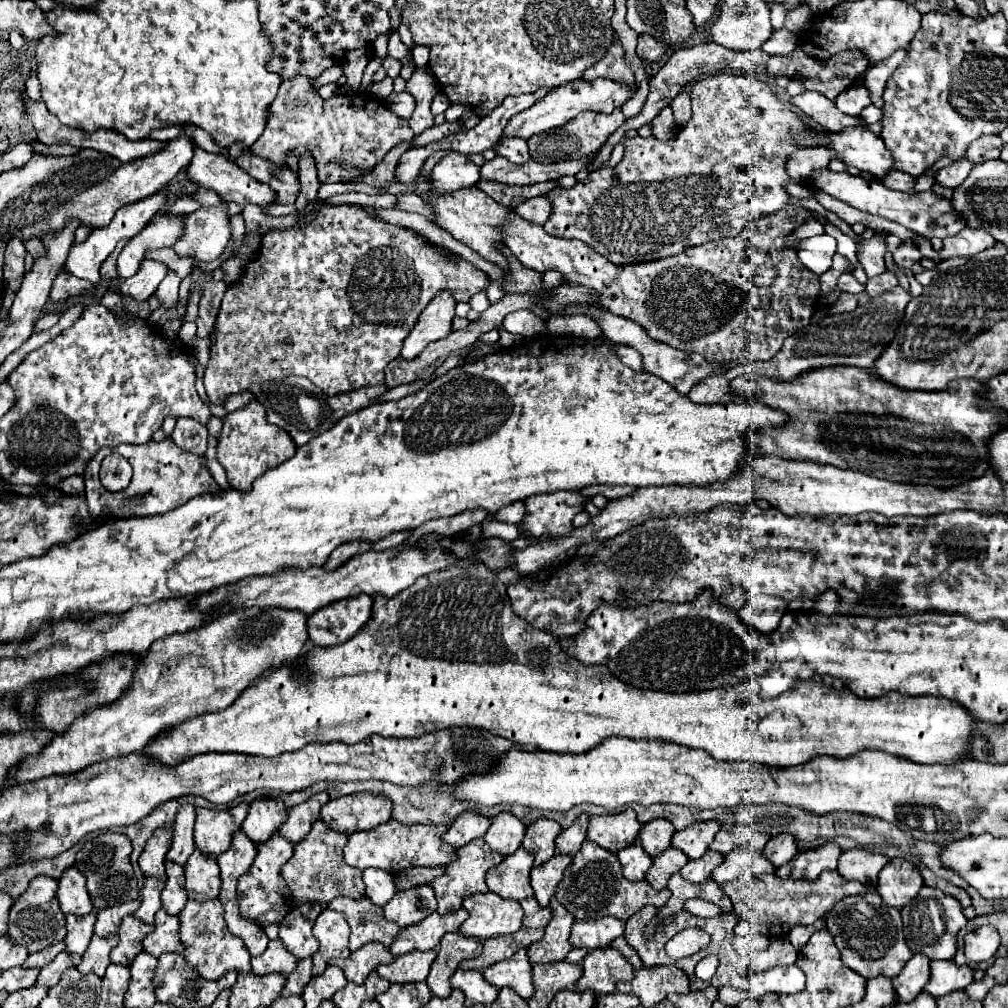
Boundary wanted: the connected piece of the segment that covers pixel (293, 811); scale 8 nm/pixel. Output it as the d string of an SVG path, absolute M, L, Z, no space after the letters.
M321 791L321 793L311 795L307 801L291 807L287 813L287 821L279 827L279 833L289 841L299 843L311 831L313 821L319 819L319 809L327 801L329 801L329 795L325 791Z

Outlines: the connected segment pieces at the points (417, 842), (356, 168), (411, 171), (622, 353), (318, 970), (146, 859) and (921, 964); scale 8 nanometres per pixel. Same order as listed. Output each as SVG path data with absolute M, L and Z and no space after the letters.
M387 821L377 825L371 831L359 831L349 835L349 843L345 845L345 861L357 869L377 867L383 871L389 871L393 877L403 873L403 869L409 867L435 867L435 865L447 865L455 861L455 849L449 847L443 841L443 827L435 825L401 825L397 821Z
M293 77L281 83L269 107L265 133L249 151L255 153L255 157L275 161L275 165L285 165L289 153L297 159L309 153L315 159L319 183L339 183L357 181L373 173L375 165L379 165L395 145L411 139L413 131L407 119L397 117L385 103L367 99L367 93L337 93L323 99L319 89L313 87L311 77Z
M435 143L435 145L427 145L427 147L423 147L423 149L409 149L407 153L403 153L403 155L401 155L401 161L399 161L397 169L395 169L397 181L399 181L399 183L409 183L409 181L413 181L413 179L417 177L419 169L421 169L421 165L425 163L425 159L427 159L433 151L437 151L439 147L441 147L441 143Z
M615 345L615 353L617 353L619 359L621 359L625 365L629 365L631 369L635 369L635 371L639 371L639 373L645 373L641 355L639 355L635 349L631 349L631 347L627 347L627 345Z
M323 909L313 925L313 935L319 941L319 951L313 955L313 975L321 975L327 969L329 959L347 959L347 955L351 953L349 925L339 911Z
M161 827L155 831L151 841L147 841L147 845L139 857L139 867L147 877L165 881L165 855L169 851L171 839L173 839L171 827Z
M913 955L907 965L901 969L897 977L893 977L893 987L897 991L899 1001L913 1001L923 987L927 985L931 973L929 973L929 959L923 955Z

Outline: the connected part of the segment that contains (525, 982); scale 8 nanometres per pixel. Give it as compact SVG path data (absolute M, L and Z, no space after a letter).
M519 949L511 959L499 961L499 963L483 969L483 977L491 985L495 985L497 989L511 987L525 1001L533 995L531 963L527 959L527 951L525 949Z

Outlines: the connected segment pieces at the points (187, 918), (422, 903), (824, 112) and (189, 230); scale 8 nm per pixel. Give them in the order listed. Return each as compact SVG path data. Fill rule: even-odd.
M217 899L203 901L203 903L187 901L187 905L179 913L179 921L181 921L181 929L179 929L181 941L187 947L183 957L199 971L201 977L215 981L215 979L223 977L227 971L241 971L241 973L251 971L249 951L245 949L245 945L239 937L233 937L227 931L227 925L223 919L223 905Z
M429 885L413 887L407 891L397 891L395 897L383 907L389 921L397 923L401 929L417 925L437 909L433 889Z
M805 91L803 95L799 97L793 97L791 103L803 111L805 115L809 115L815 123L819 123L821 127L833 131L833 133L839 133L843 129L849 129L849 127L855 127L855 125L863 125L861 123L861 117L853 117L853 115L845 115L837 109L835 101L823 97L821 93L817 91Z
M225 205L205 207L183 217L183 237L173 245L179 257L193 257L197 263L211 263L221 257L229 243L229 217Z

